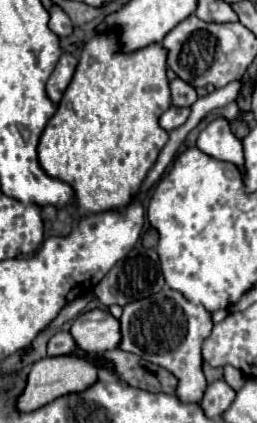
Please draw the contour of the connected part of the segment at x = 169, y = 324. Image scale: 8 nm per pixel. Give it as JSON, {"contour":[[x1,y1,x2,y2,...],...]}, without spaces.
{"contour":[[163,288,159,294,151,298,143,298,131,302,123,308,121,316,121,346,127,352,139,354,147,358,147,362,155,362,167,370,171,370,179,378,177,396,181,402,201,402,203,392,207,388,207,380,203,376,201,364,201,344,211,334,213,322,211,314,203,310,203,306,187,302,179,292,171,288]]}

